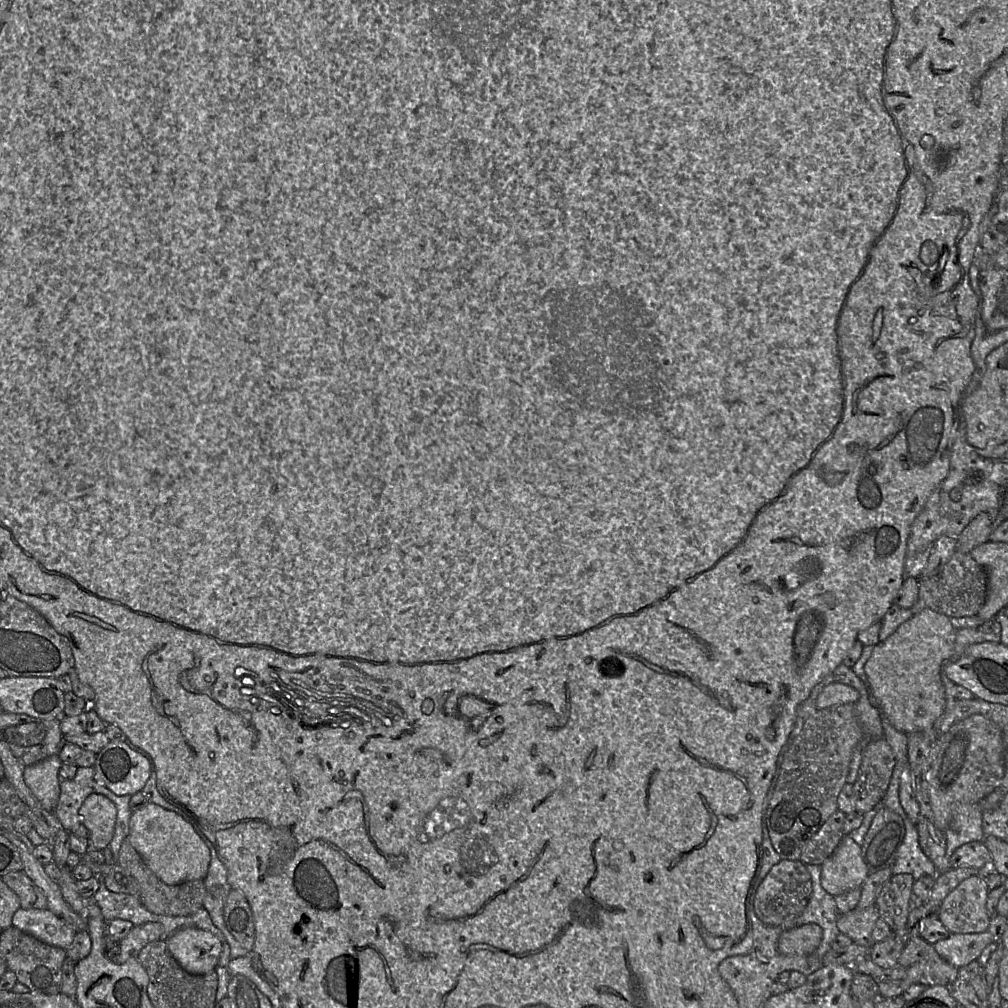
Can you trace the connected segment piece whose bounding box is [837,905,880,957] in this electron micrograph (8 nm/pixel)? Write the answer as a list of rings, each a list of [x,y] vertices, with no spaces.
[[[872,905],[863,910],[854,909],[840,914],[837,927],[840,933],[852,940],[852,943],[867,948],[870,957],[870,950],[875,943],[872,938],[872,931],[879,918],[877,906]]]

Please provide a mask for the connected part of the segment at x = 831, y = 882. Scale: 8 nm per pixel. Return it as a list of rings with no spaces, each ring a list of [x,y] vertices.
[[[844,836],[834,853],[821,865],[821,885],[835,897],[862,887],[869,874],[861,846]]]

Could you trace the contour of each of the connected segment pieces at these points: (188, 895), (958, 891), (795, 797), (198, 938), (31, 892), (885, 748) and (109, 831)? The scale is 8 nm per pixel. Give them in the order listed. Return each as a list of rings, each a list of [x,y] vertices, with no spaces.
[[[127,838],[121,845],[117,864],[137,880],[140,888],[139,898],[144,907],[152,913],[163,916],[188,916],[203,907],[203,901],[206,895],[204,879],[197,879],[176,885],[164,883],[148,868]]]
[[[971,876],[943,900],[937,917],[951,934],[986,932],[991,921],[986,908],[988,894],[984,877]]]
[[[854,703],[818,709],[808,716],[799,734],[788,739],[781,751],[778,778],[765,812],[765,825],[774,850],[783,860],[800,860],[806,842],[838,810],[838,796],[846,784],[854,749],[860,744],[863,732],[857,719]]]
[[[197,927],[181,928],[165,942],[174,959],[191,974],[207,974],[218,965],[222,943],[207,930]]]
[[[23,870],[7,873],[1,879],[19,897],[21,908],[47,909],[44,893]]]
[[[885,737],[868,741],[853,784],[853,803],[857,813],[866,814],[884,798],[896,765],[896,758]]]
[[[92,793],[83,802],[79,815],[80,823],[89,831],[90,848],[103,851],[109,846],[115,833],[115,804],[102,794]]]

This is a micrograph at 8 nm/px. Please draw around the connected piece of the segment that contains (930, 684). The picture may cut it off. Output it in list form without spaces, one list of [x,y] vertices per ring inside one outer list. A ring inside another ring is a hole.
[[[925,607],[902,623],[888,638],[873,647],[864,666],[881,717],[905,734],[933,731],[936,720],[945,712],[946,694],[940,672],[954,657],[956,629],[945,614]]]

